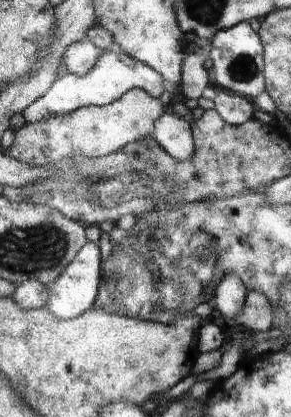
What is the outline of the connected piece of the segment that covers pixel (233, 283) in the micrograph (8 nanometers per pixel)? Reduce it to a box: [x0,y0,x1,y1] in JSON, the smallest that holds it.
[214,275,248,319]

